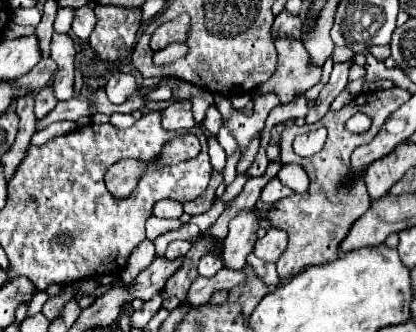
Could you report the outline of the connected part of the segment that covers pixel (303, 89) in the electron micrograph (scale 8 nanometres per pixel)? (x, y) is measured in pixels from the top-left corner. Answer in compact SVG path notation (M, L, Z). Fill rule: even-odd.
M277 35L273 43L279 53L277 71L267 83L253 91L253 95L275 91L281 105L285 105L305 95L313 85L319 83L321 67L309 65L309 55L301 39L285 39L285 35Z

